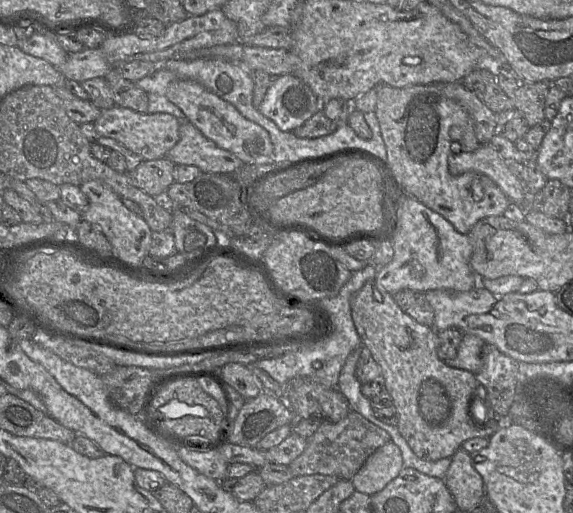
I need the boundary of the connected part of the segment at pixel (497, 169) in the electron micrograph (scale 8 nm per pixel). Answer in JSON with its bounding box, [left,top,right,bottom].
[448,144,526,205]

